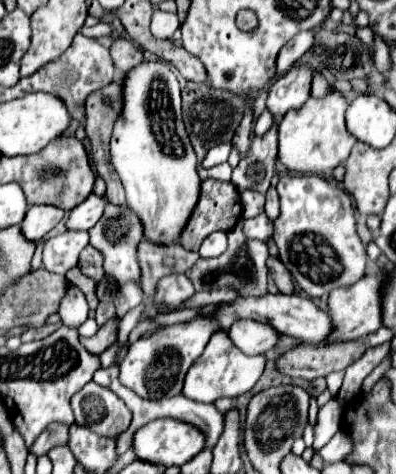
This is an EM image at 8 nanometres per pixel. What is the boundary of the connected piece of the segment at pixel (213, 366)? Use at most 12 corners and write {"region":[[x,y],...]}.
{"region":[[227,330],[213,332],[185,376],[197,402],[237,398],[265,370]]}

